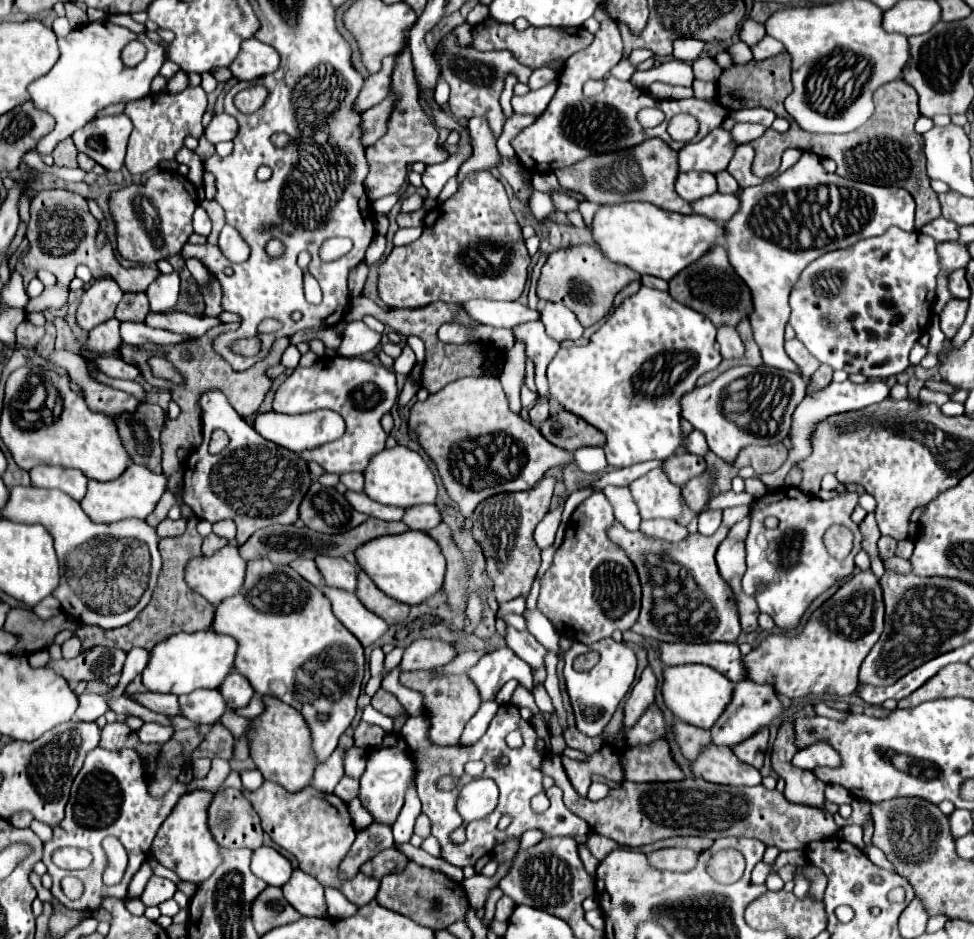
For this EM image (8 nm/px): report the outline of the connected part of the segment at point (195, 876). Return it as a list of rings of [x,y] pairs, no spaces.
[[[198,790],[198,794],[182,794],[176,808],[172,808],[172,814],[158,828],[150,848],[150,854],[160,864],[174,870],[180,880],[190,880],[194,884],[200,884],[202,880],[206,880],[220,864],[220,852],[218,852],[220,846],[212,840],[206,826],[206,820],[208,820],[206,808],[210,800],[212,800],[212,794],[202,790]]]

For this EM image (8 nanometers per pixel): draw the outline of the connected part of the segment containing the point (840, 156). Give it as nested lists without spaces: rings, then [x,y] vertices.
[[[902,78],[890,84],[880,86],[874,92],[876,110],[872,118],[850,134],[812,134],[804,132],[794,120],[790,122],[790,130],[786,134],[774,132],[764,134],[760,140],[752,142],[756,152],[752,172],[760,178],[774,174],[780,166],[780,156],[786,148],[800,148],[818,154],[820,158],[830,158],[836,162],[836,174],[842,178],[852,178],[868,184],[880,186],[900,186],[906,188],[916,200],[916,228],[920,230],[924,224],[940,216],[938,194],[930,188],[930,180],[926,176],[926,160],[924,160],[924,140],[914,132],[914,122],[918,120],[918,94],[906,84]]]

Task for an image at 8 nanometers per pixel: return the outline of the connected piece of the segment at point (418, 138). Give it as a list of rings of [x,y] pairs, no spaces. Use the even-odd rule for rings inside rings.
[[[406,42],[406,50],[402,54],[398,54],[396,58],[398,60],[396,60],[394,78],[392,78],[392,94],[396,96],[396,106],[390,112],[386,134],[374,146],[370,146],[366,150],[366,160],[370,166],[370,172],[368,172],[364,184],[366,184],[366,194],[370,200],[378,200],[380,196],[400,192],[402,184],[406,182],[410,164],[414,164],[414,162],[436,164],[436,162],[448,158],[448,152],[438,144],[438,132],[436,132],[432,118],[424,112],[424,108],[420,104],[408,42]]]

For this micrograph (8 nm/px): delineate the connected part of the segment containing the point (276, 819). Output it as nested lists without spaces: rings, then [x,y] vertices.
[[[264,782],[260,790],[246,790],[244,796],[252,802],[260,816],[262,830],[272,838],[272,842],[294,854],[300,870],[314,876],[320,884],[324,884],[324,868],[338,868],[330,864],[330,858],[326,860],[326,852],[348,852],[356,838],[346,802],[334,794],[324,794],[310,786],[300,792],[286,792],[278,784]]]

